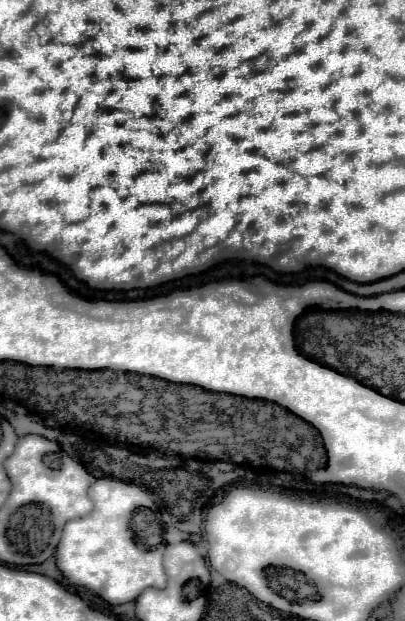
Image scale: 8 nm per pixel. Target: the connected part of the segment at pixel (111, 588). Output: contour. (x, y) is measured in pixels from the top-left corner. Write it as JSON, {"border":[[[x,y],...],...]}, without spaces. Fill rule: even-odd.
{"border":[[[97,479],[89,487],[89,497],[95,503],[95,509],[87,517],[69,521],[57,545],[57,567],[67,577],[69,585],[83,585],[111,605],[135,601],[137,595],[141,595],[141,591],[147,587],[165,587],[165,543],[157,547],[145,547],[135,541],[135,535],[131,531],[131,515],[137,509],[155,507],[151,495],[133,483]]]}

